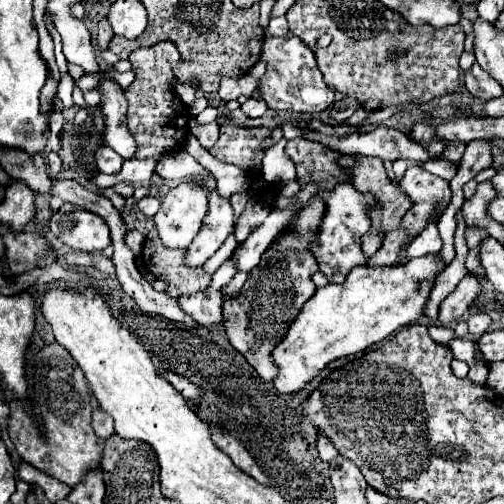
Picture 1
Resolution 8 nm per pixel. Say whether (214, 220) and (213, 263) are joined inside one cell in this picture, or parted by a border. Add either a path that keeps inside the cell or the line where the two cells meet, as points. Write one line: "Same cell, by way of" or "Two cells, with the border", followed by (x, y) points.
Two cells, with the border (202, 267), (234, 231)

